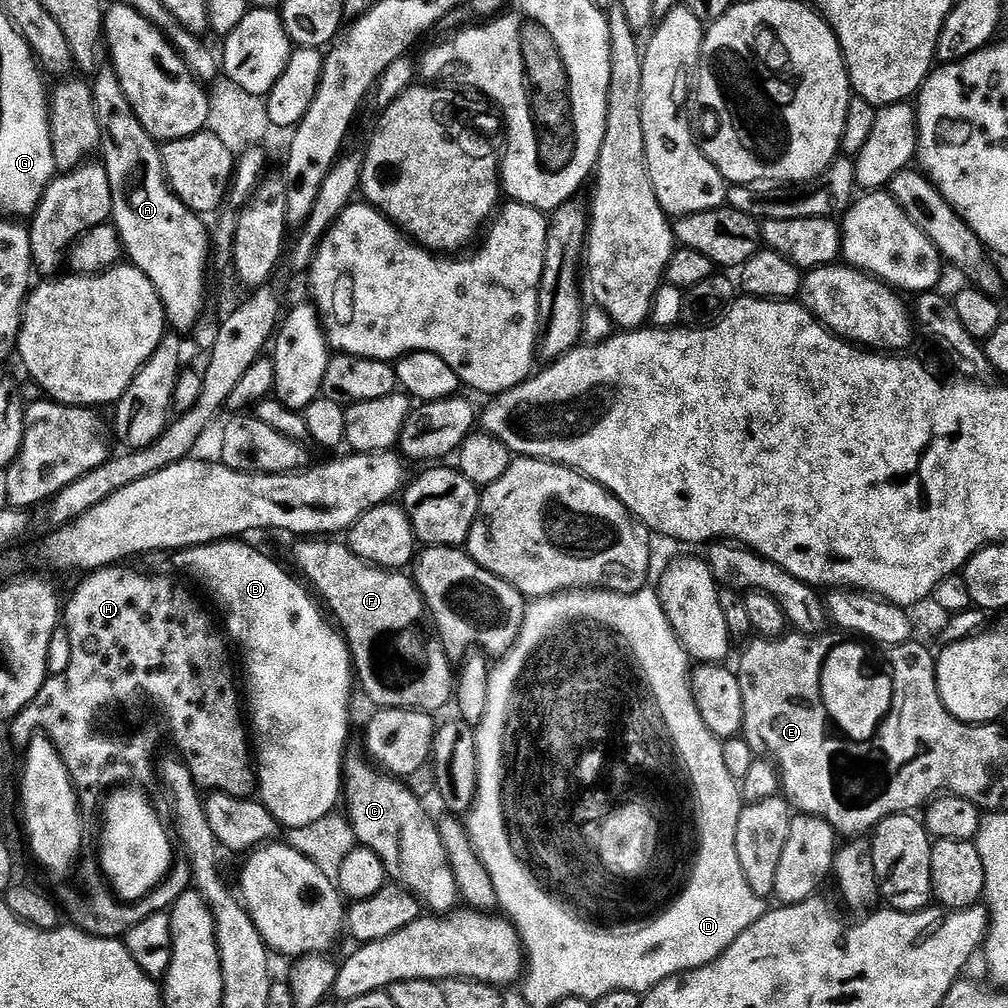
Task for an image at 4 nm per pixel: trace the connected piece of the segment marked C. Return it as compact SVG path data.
M358 754L358 766L350 766L345 760L342 784L344 802L348 804L346 816L356 834L356 839L363 847L370 848L378 854L389 879L411 892L429 911L436 914L453 911L460 902L459 892L446 848L442 844L439 825L430 818L419 798L404 785L407 783L381 772L365 755Z

